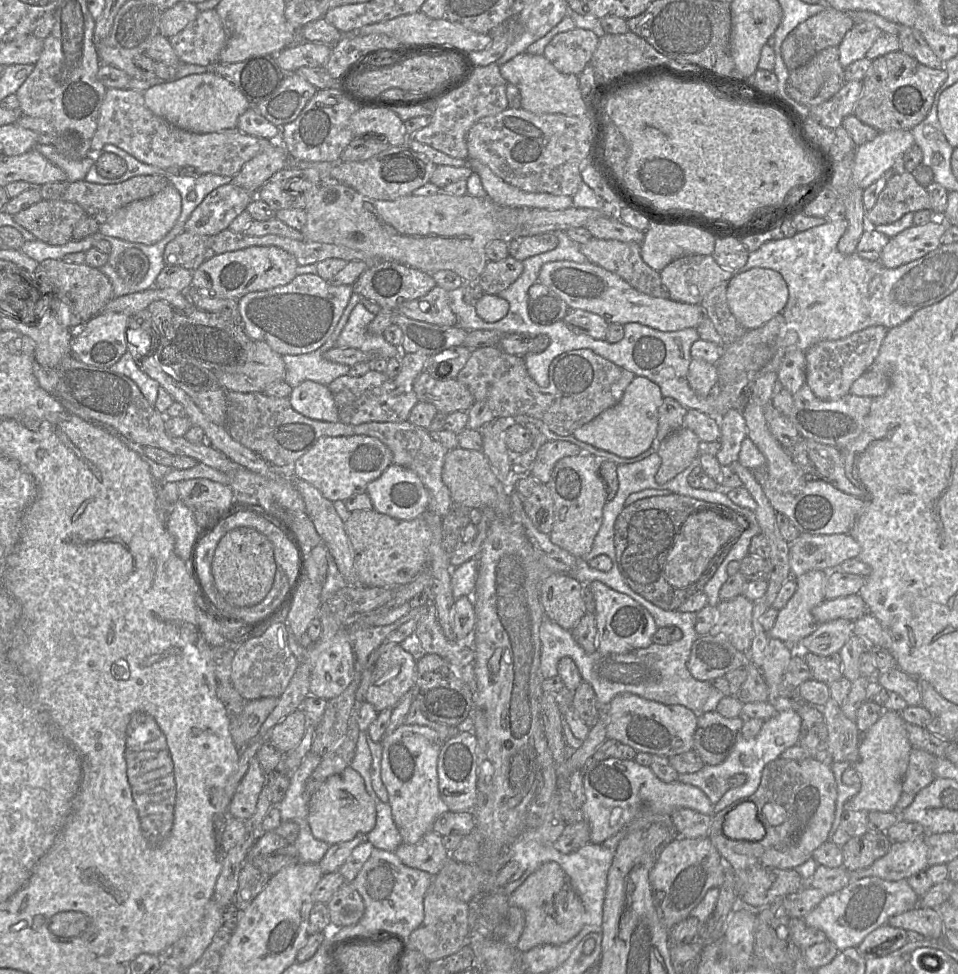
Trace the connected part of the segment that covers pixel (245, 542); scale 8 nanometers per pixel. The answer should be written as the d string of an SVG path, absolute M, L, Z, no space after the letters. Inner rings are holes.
M239 527L230 530L220 539L212 560L212 576L220 595L230 604L240 607L259 604L271 590L275 573L273 545L259 531Z

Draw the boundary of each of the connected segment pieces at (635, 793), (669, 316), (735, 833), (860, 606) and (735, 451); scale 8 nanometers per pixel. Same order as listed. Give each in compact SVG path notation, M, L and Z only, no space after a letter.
M590 758L582 767L581 773L585 794L581 816L589 823L590 842L594 844L603 844L620 831L627 830L641 810L645 810L643 807L655 814L670 816L679 808L689 808L709 816L714 814L714 804L701 789L677 781L666 783L650 767L639 765L634 759Z
M570 260L545 263L538 281L557 293L569 308L582 309L603 317L609 324L635 322L664 332L696 328L704 317L700 304L689 304L644 294L619 275L592 263Z
M740 799L725 815L723 832L731 839L760 841L765 836L765 827L757 817L756 805Z
M859 594L825 599L812 609L813 617L819 623L843 618L855 621L868 612L867 606Z
M736 408L728 410L719 418L721 448L716 458L721 466L729 466L738 460L742 441L747 438L746 422Z

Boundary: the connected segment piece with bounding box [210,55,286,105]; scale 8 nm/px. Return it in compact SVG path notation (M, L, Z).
M276 55L260 56L239 63L218 63L210 71L229 80L252 105L274 92L286 75L278 66Z

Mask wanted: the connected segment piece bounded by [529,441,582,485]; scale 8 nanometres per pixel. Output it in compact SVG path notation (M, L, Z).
M546 441L539 449L529 474L540 484L547 485L556 463L564 457L576 456L582 449L565 441Z

